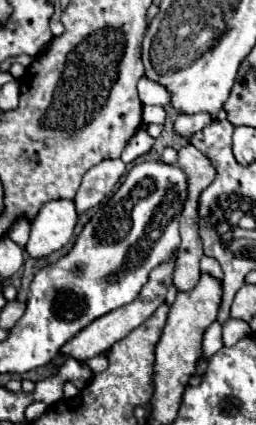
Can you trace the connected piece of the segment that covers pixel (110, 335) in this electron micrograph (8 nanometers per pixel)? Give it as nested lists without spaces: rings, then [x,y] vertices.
[[[173,255],[167,263],[161,263],[159,267],[155,267],[155,269],[149,273],[149,281],[143,285],[143,289],[141,289],[141,293],[135,297],[135,301],[131,301],[127,307],[117,307],[115,311],[109,311],[107,315],[103,315],[103,319],[95,319],[95,323],[87,325],[83,331],[79,331],[79,335],[75,335],[75,337],[61,349],[61,353],[71,355],[71,357],[81,359],[81,361],[87,361],[87,359],[99,355],[101,351],[109,349],[115,341],[123,339],[129,331],[133,331],[133,329],[139,327],[145,319],[149,319],[149,317],[153,315],[153,311],[165,301],[167,289],[169,289],[169,285],[171,285],[173,269],[175,269],[175,255]]]

